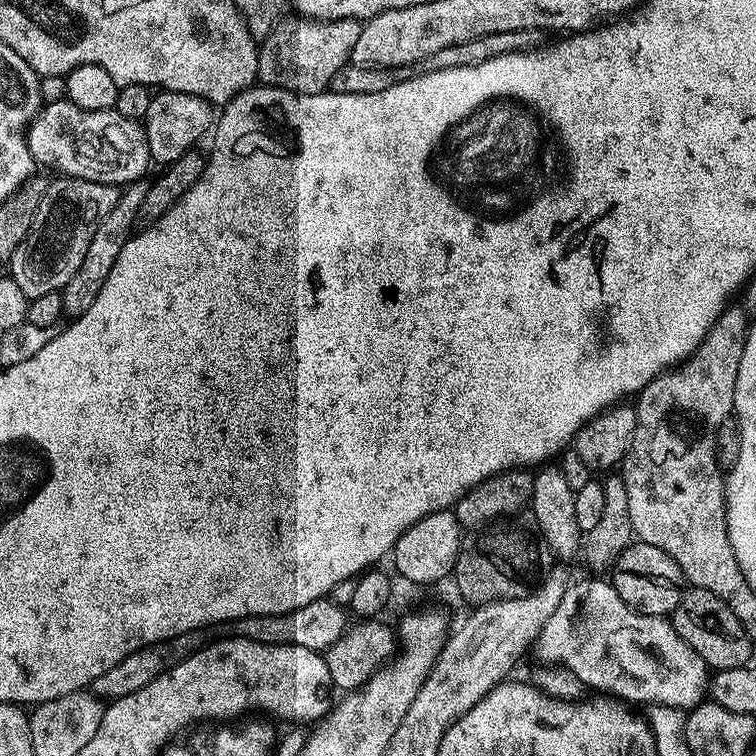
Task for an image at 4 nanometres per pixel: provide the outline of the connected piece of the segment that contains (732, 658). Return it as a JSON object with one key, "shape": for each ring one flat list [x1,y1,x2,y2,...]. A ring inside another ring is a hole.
{"shape":[[689,587,670,619,674,630,678,630,680,637,703,658,709,669,742,668,751,661,748,659,752,656,754,641,746,634,742,622,738,622,734,610,730,610,722,598,710,594,710,590]]}

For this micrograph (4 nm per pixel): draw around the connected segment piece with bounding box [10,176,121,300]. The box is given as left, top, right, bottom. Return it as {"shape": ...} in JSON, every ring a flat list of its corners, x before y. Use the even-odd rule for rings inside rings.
{"shape":[[73,176,56,178,42,192,33,225,10,261,11,278,18,282,18,286,22,286,22,294,33,300,38,298,38,294,50,294,64,289,86,258,90,240,98,230,99,223,102,218,106,218,106,214,110,214,110,210,114,210,120,194,121,189,115,184]]}

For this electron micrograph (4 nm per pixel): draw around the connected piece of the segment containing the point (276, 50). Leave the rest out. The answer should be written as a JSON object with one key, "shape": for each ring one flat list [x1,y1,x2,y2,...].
{"shape":[[295,18,296,20,281,19,274,26,272,33,259,45,258,80,261,85,270,88,281,88,287,92,294,92,298,96,309,96,319,92,327,92,332,87,334,74,342,70,352,59,352,51,358,43,358,34,362,34,363,23,359,20,342,18,341,20,310,20]]}

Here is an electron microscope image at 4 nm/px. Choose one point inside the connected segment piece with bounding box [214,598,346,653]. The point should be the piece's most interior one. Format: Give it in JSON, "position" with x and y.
{"position":[317,626]}

